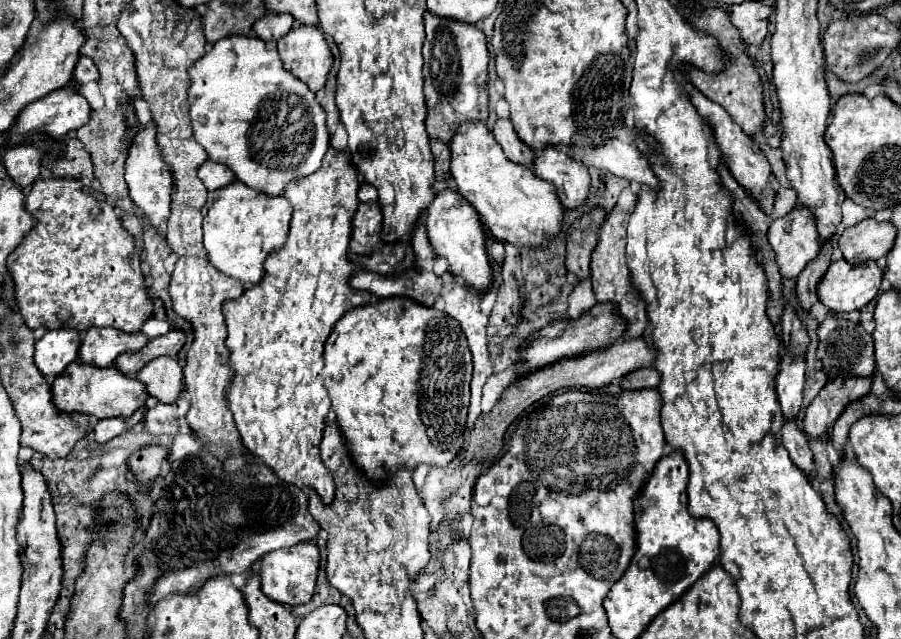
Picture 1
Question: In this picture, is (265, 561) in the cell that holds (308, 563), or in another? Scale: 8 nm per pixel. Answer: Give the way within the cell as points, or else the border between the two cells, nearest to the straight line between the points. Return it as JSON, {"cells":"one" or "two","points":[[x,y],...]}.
{"cells":"one","points":[[287,562]]}

